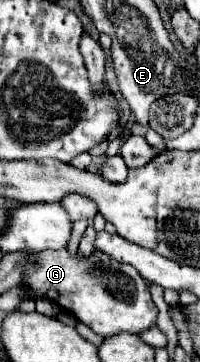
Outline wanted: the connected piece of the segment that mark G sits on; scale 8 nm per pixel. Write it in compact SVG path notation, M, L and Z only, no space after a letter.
M67 248L27 254L23 284L35 298L47 298L61 310L75 314L99 336L119 332L139 334L157 320L157 306L151 300L145 280L129 264L119 264L99 250L85 258L77 256L77 252L69 254Z

